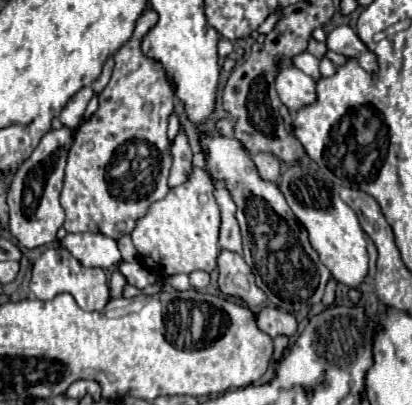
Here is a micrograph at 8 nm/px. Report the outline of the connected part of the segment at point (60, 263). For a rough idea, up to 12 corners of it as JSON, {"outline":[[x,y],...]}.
{"outline":[[65,248],[33,264],[31,292],[51,300],[69,292],[83,310],[109,300],[101,268],[81,266]]}

